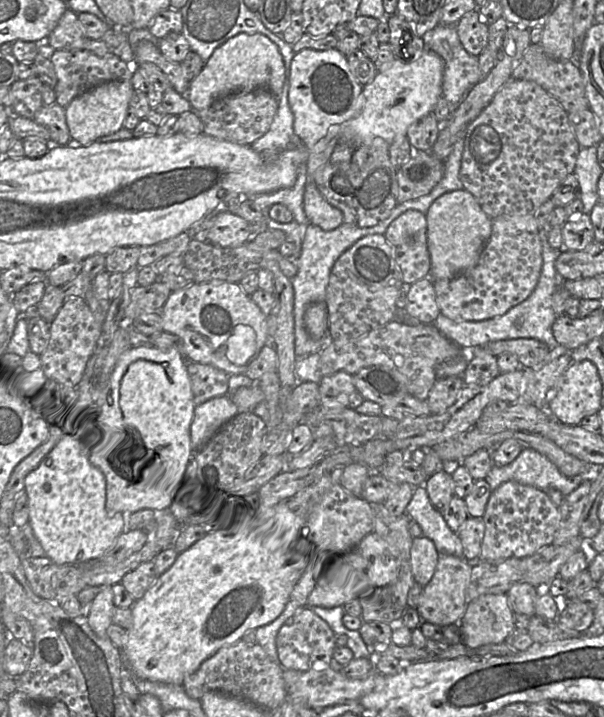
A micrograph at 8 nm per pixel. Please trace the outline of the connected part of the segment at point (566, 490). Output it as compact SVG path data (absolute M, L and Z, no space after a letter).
M523 448L511 463L493 465L485 480L491 492L504 482L515 481L541 490L556 489L567 496L585 481L585 477L566 477L545 456L533 449Z

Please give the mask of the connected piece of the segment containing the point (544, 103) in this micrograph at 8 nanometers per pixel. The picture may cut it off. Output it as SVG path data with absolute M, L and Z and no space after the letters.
M510 78L466 129L460 180L463 189L475 197L490 219L503 215L534 215L559 184L574 173L580 149L568 113L560 103L535 82Z

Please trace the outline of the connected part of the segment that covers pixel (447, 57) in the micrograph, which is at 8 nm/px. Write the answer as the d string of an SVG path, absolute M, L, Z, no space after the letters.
M438 24L423 40L425 49L437 53L444 62L442 90L451 115L469 90L483 79L478 56L464 49L456 25Z

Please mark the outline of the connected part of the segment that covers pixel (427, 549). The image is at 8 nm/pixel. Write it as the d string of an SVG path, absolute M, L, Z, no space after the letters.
M426 537L414 538L410 557L414 580L421 586L429 583L434 575L439 560L435 544Z

